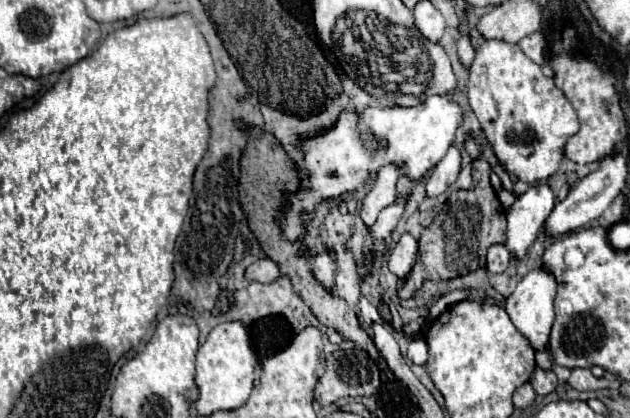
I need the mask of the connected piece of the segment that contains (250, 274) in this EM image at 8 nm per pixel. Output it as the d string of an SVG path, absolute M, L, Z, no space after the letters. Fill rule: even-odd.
M259 258L251 266L247 266L247 270L245 270L245 278L249 278L249 280L253 280L253 278L277 278L277 276L279 276L279 268L269 258Z

